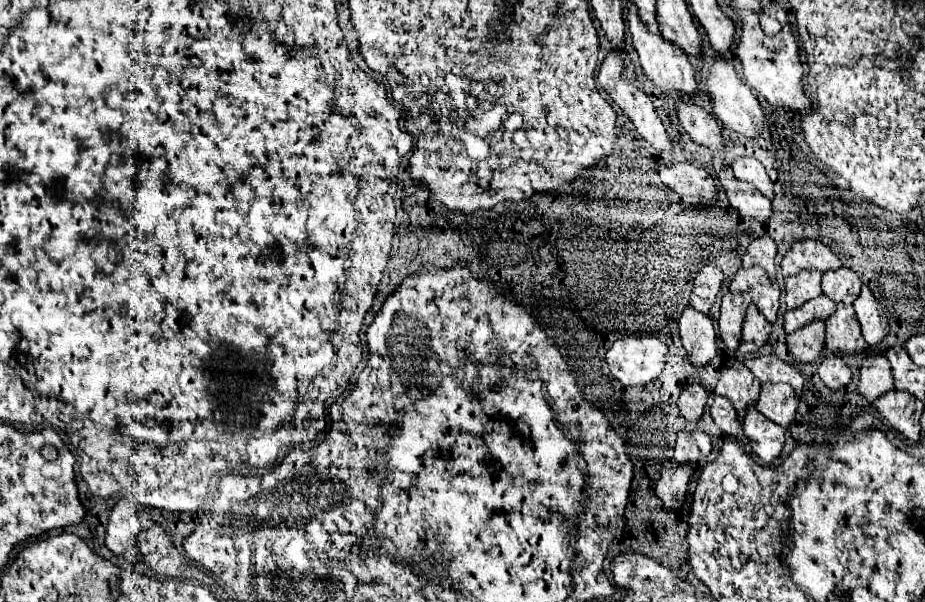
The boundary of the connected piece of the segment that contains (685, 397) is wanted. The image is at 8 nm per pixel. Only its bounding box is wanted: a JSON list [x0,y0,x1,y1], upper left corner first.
[678,384,706,422]

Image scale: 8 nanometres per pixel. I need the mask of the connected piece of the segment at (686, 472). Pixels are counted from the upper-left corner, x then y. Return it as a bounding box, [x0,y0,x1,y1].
[654,466,694,508]

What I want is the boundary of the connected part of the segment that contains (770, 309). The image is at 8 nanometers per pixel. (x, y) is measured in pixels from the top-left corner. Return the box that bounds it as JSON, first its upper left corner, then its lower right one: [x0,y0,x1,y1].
[728,266,780,322]

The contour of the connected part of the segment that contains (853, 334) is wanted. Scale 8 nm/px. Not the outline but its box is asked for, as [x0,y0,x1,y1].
[826,304,866,352]

